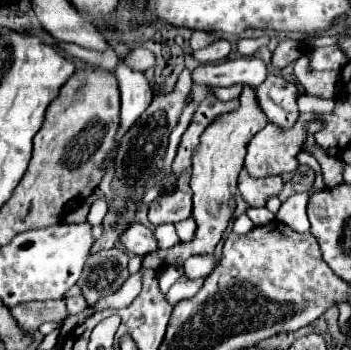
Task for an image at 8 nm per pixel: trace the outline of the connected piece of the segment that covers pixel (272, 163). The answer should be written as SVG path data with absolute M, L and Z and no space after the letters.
M301 113L297 123L291 129L281 129L273 123L267 123L265 129L261 129L247 147L247 157L245 157L245 169L249 171L251 177L269 177L269 175L281 175L281 173L291 173L299 169L297 155L305 147L305 123L315 119L315 113Z

